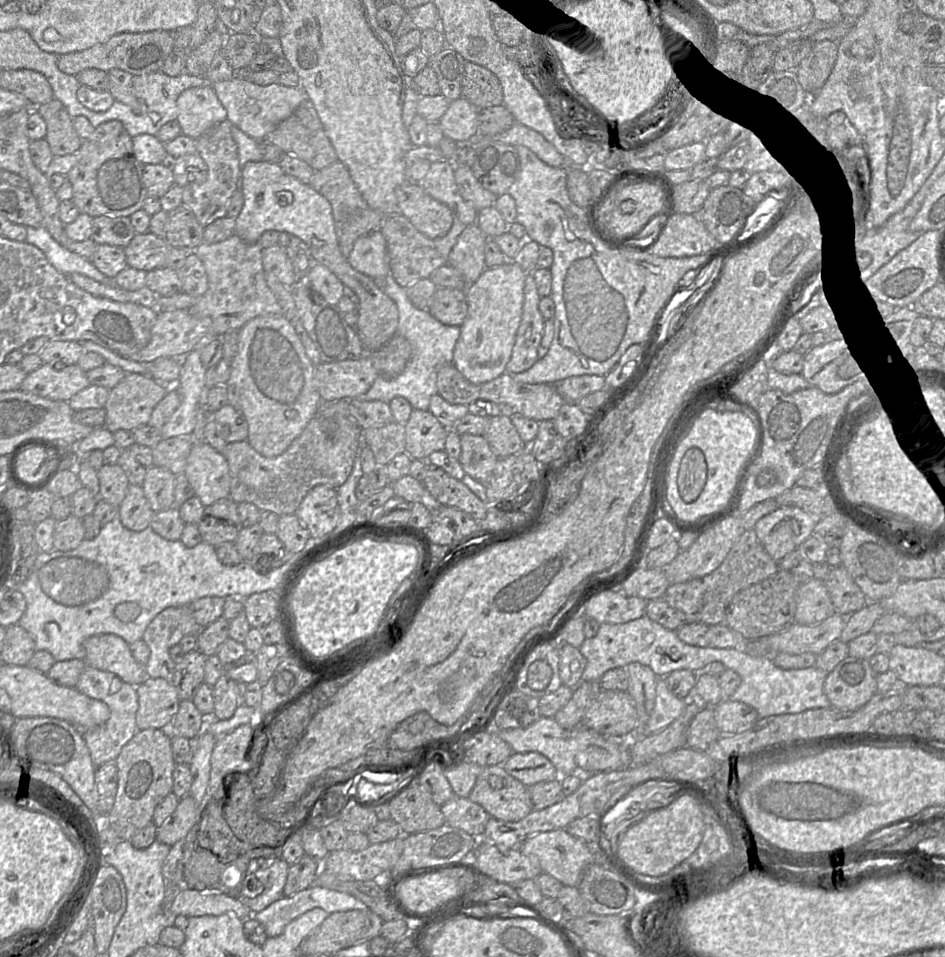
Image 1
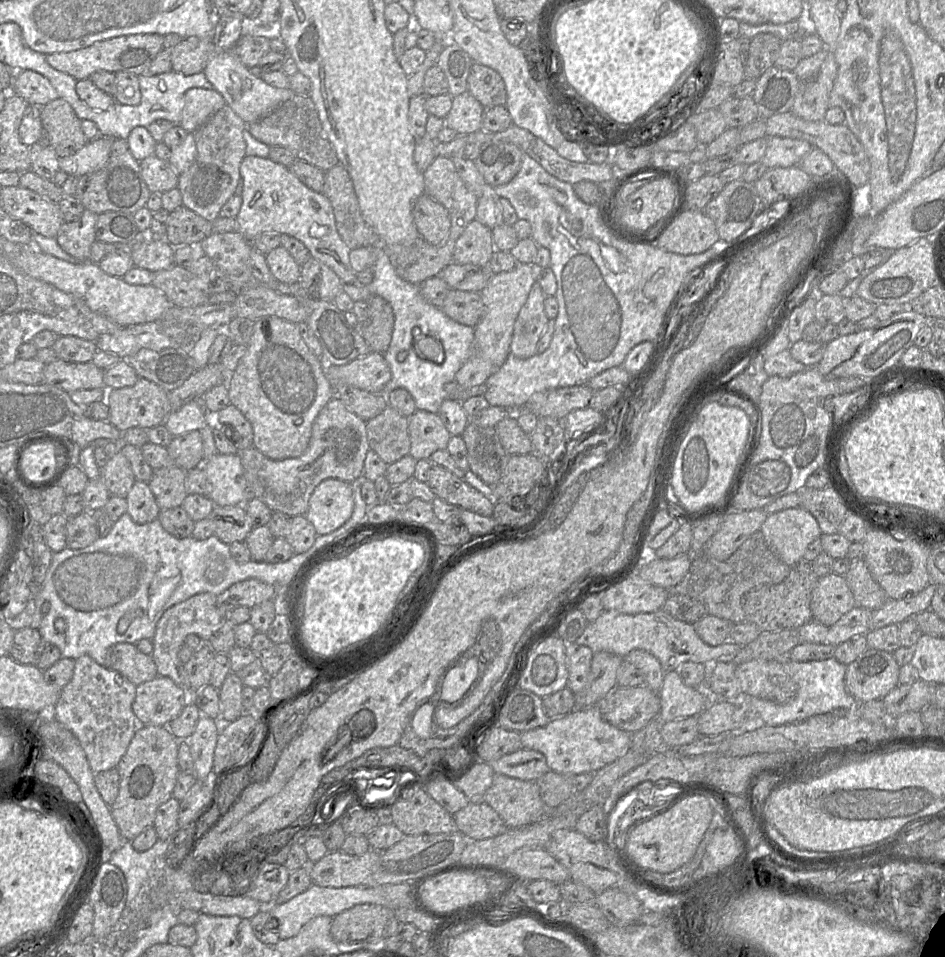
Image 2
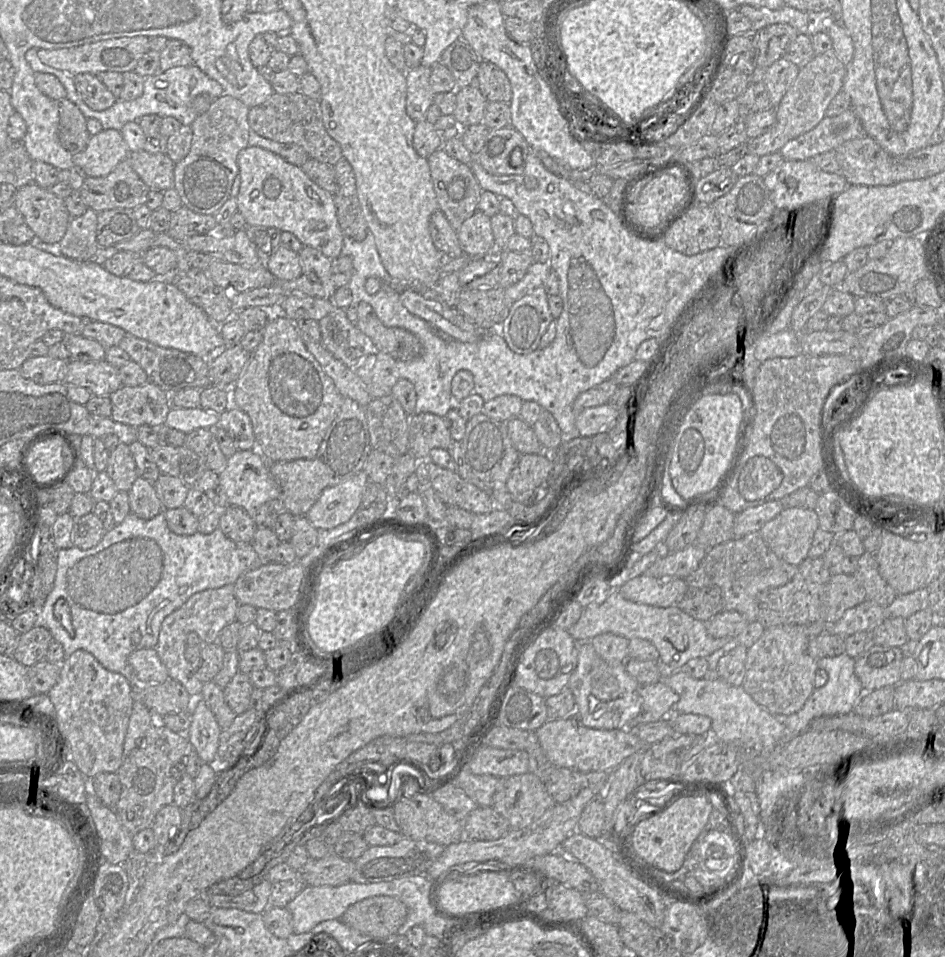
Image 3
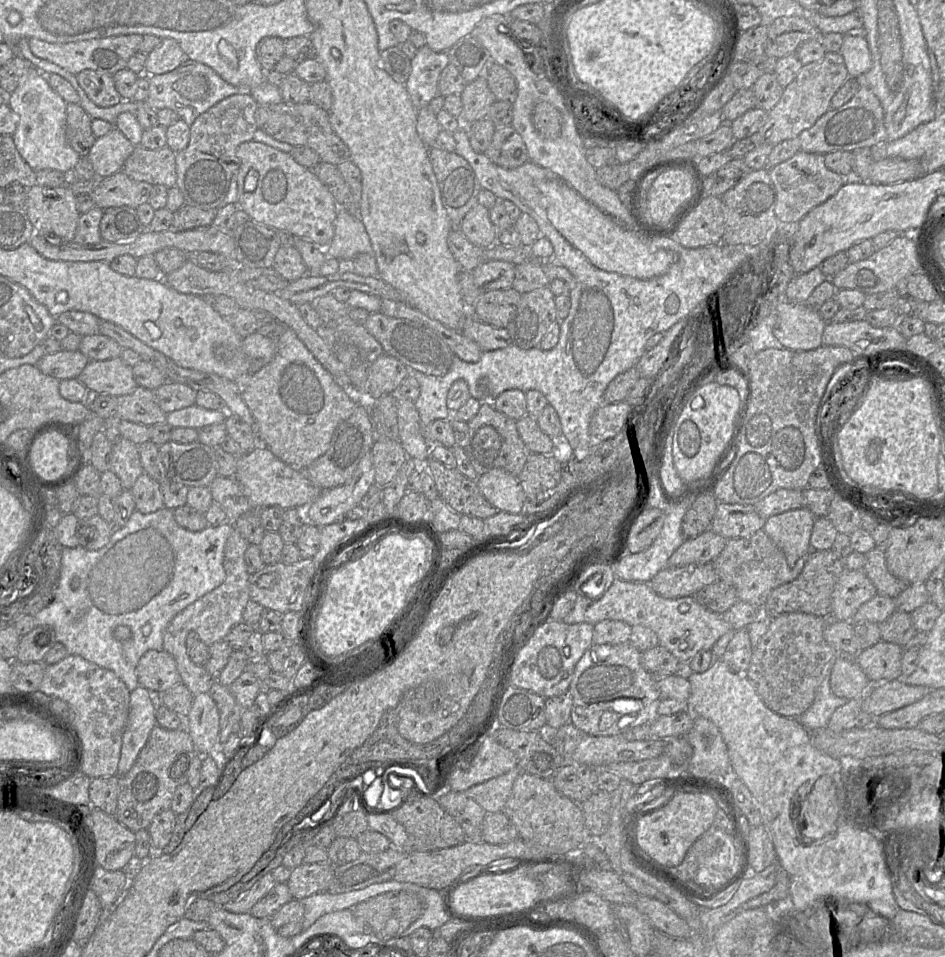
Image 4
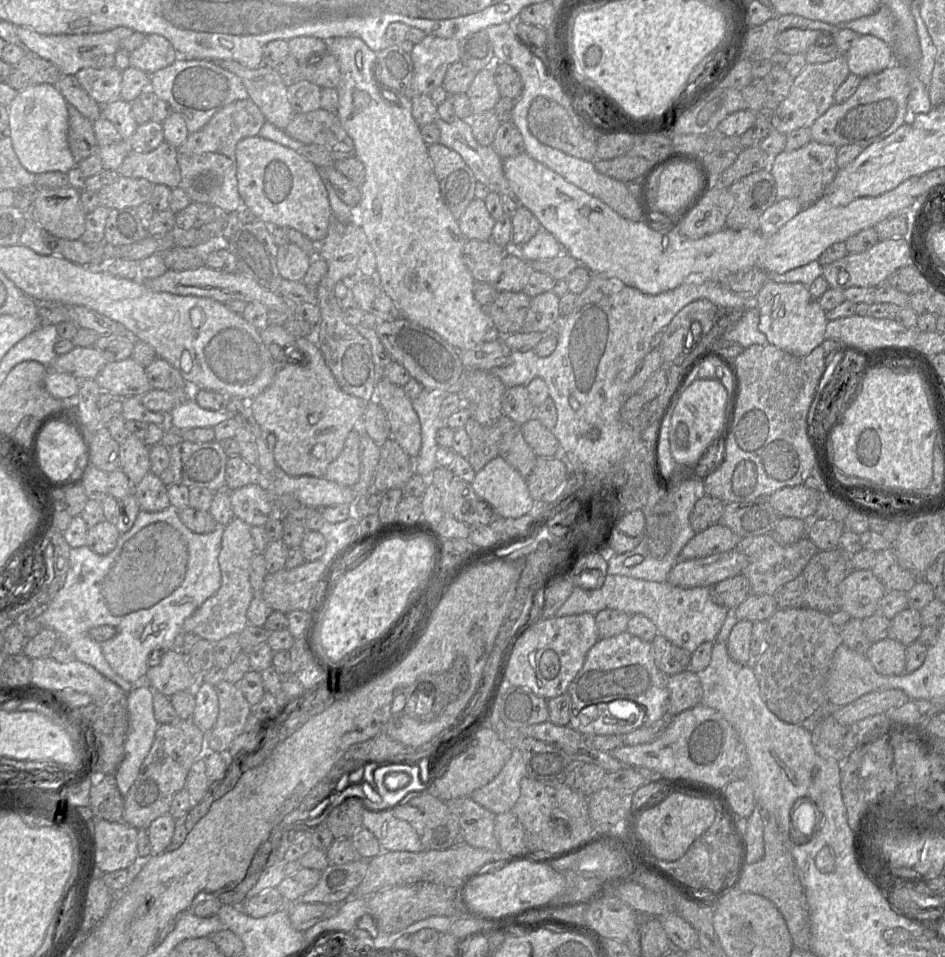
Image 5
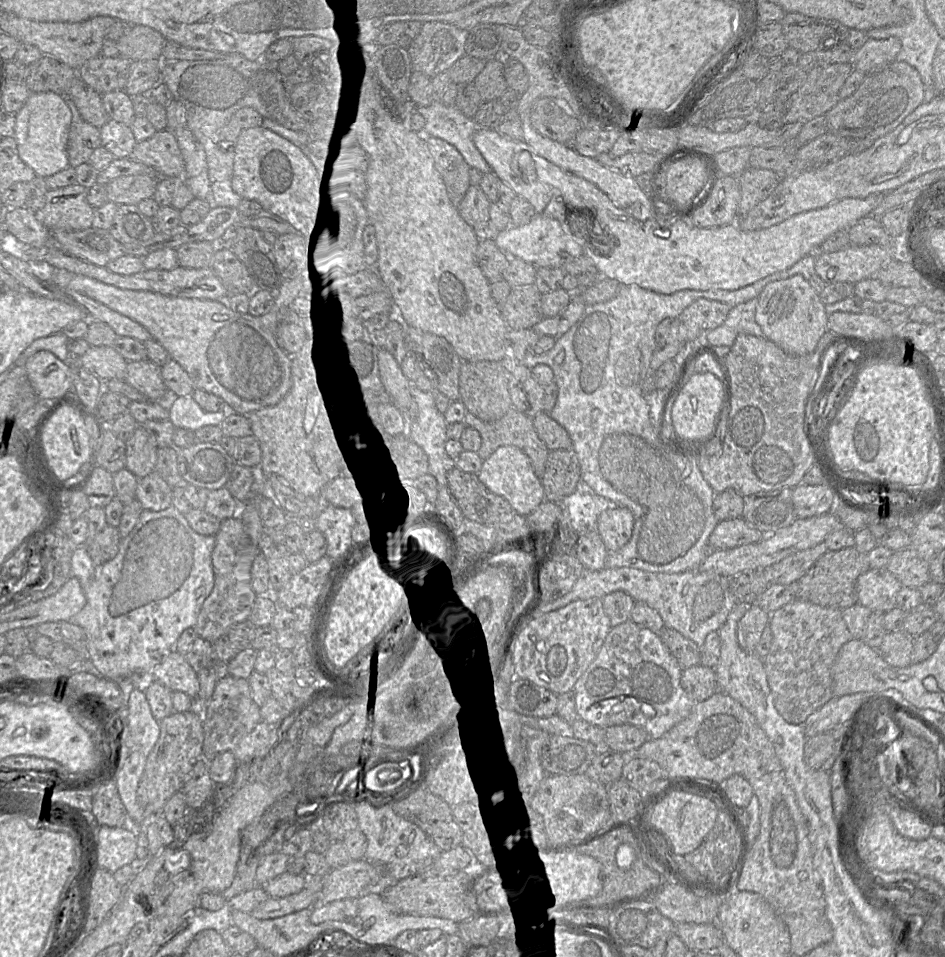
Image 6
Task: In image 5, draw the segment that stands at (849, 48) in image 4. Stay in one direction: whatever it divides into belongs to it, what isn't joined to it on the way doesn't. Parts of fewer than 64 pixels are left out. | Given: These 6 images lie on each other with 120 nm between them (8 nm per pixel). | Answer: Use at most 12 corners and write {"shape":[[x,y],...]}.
{"shape":[[860,35],[845,56],[861,78],[894,63],[892,48]]}

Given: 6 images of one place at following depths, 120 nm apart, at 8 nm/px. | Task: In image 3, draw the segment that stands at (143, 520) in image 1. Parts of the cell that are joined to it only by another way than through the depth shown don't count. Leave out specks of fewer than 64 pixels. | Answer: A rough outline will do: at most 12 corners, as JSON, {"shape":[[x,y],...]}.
{"shape":[[138,477],[130,512],[151,519],[164,509],[154,484]]}

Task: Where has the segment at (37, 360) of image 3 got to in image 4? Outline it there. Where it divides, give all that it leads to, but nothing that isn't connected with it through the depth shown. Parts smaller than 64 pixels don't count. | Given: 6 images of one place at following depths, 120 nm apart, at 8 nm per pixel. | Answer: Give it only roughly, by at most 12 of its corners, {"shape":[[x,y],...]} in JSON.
{"shape":[[79,350],[45,354],[36,367],[58,380],[77,379],[89,361]]}

